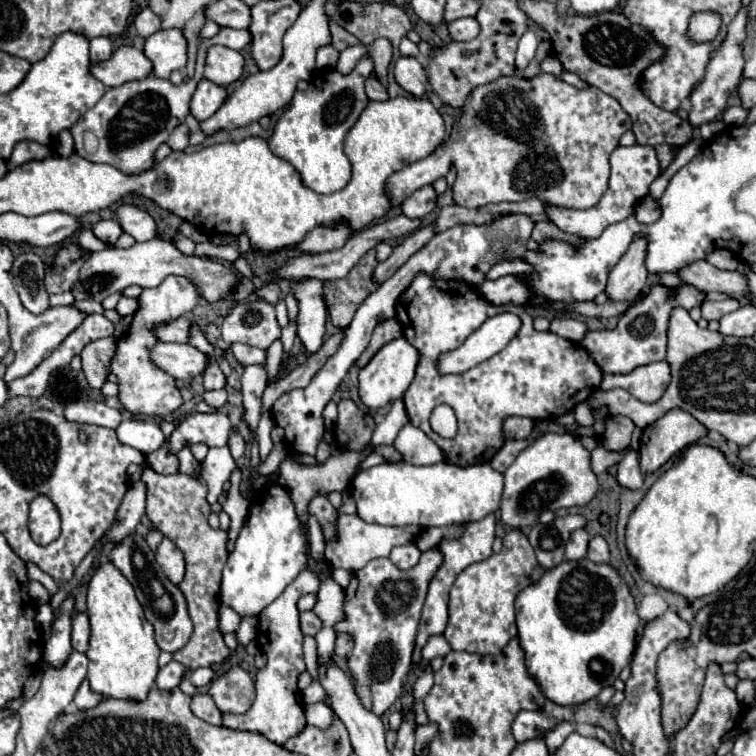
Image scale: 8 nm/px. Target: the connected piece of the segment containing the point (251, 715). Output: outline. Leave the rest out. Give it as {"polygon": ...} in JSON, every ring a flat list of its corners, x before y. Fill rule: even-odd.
{"polygon":[[302,569,300,575,284,589,284,593,274,599,260,615,258,615,258,635,256,641,262,653,268,659,268,665,256,675,256,699,248,713,244,715,224,715,224,727,236,731,254,731,264,735,276,745,284,745,290,737,296,737,304,727,304,709,298,691,298,675,306,669,302,659,302,631,300,631,300,611,298,599,308,593,318,593,320,581,308,569]]}

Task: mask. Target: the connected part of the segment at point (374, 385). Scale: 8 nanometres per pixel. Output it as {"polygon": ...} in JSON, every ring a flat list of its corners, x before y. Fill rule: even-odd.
{"polygon":[[404,337,394,339,388,345,384,345,372,357,372,361,364,369,360,369,360,397,362,397,362,401,370,409,376,409,376,407,384,407,384,405,392,403,394,399,404,397,408,385,414,379,418,363,420,363,420,351,414,345,410,345]]}

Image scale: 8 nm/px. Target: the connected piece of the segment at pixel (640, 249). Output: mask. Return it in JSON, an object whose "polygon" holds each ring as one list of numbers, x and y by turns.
{"polygon":[[636,237,626,255,610,271,606,285,606,295,610,301,632,303,642,295,648,279,648,271,644,267,644,247,644,237]]}

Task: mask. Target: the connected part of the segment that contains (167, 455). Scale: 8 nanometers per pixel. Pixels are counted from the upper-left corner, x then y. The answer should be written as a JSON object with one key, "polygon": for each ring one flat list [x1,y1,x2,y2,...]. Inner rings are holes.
{"polygon":[[164,441,164,445,162,445,158,451,146,455,146,463,148,463,156,473,164,473,164,475,176,473,178,467,180,467,178,457,176,457,174,453,170,453,168,447,170,447,170,443]]}

